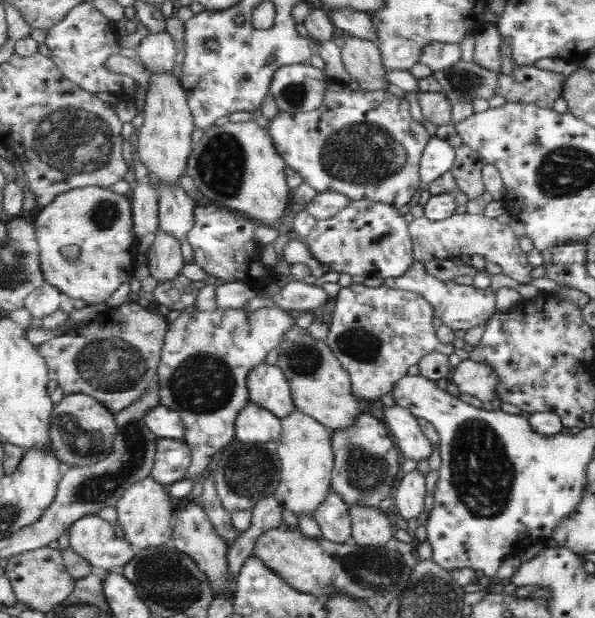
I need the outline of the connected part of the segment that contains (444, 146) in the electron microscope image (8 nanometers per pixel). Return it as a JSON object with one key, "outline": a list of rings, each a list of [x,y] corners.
{"outline":[[[435,135],[424,153],[422,160],[422,179],[425,187],[433,181],[437,181],[448,171],[452,171],[458,153],[455,146],[447,140]]]}

